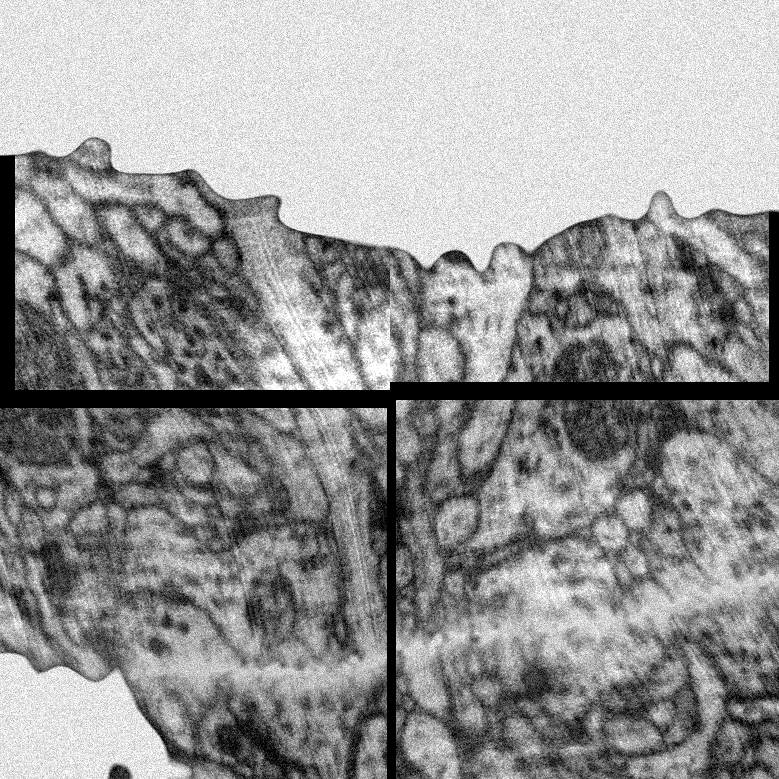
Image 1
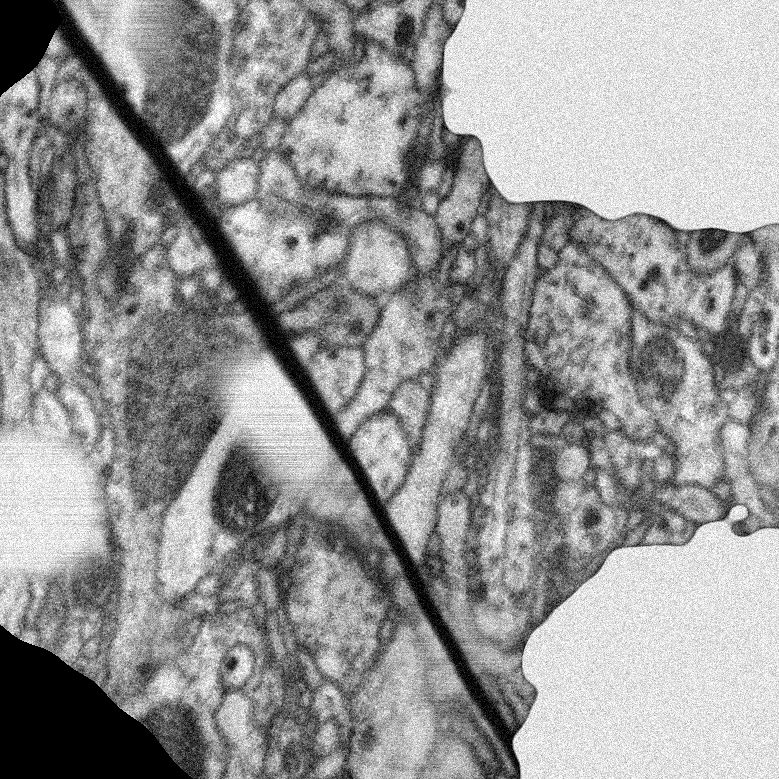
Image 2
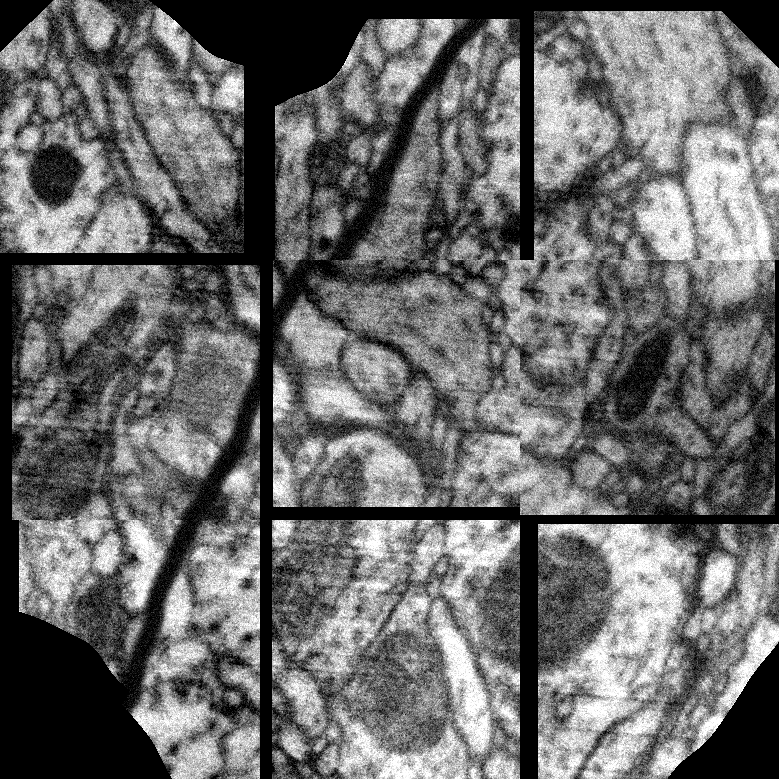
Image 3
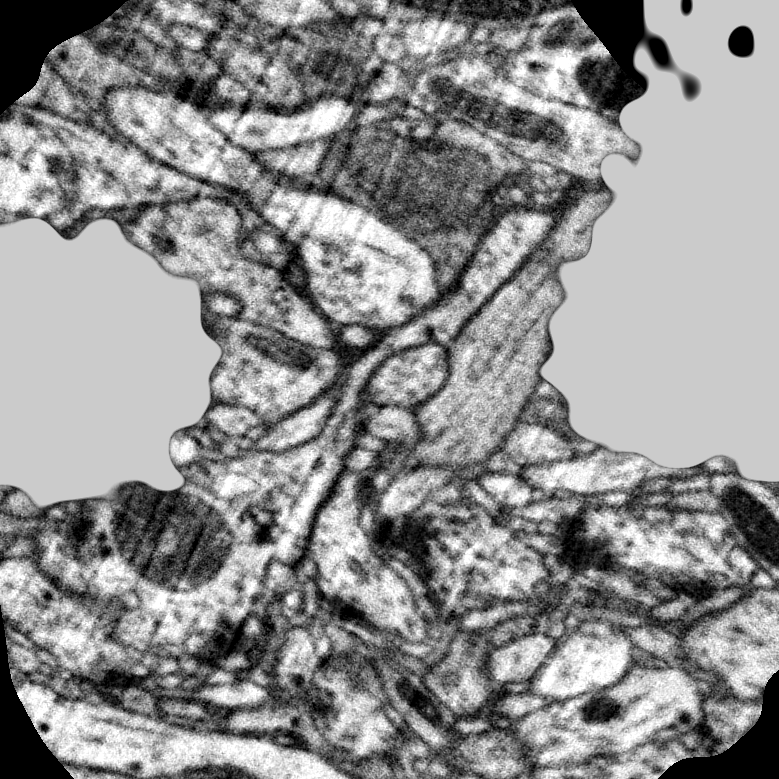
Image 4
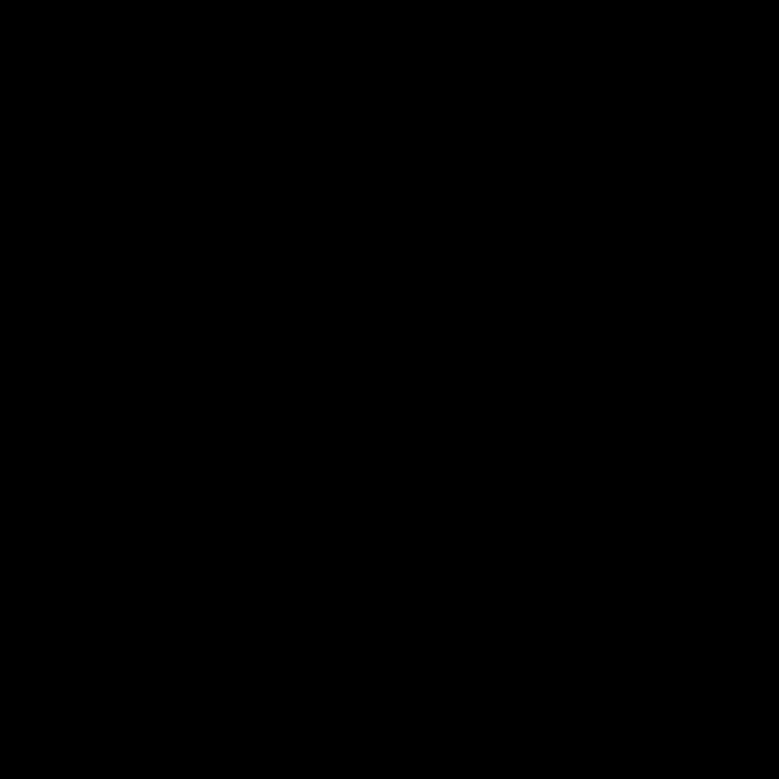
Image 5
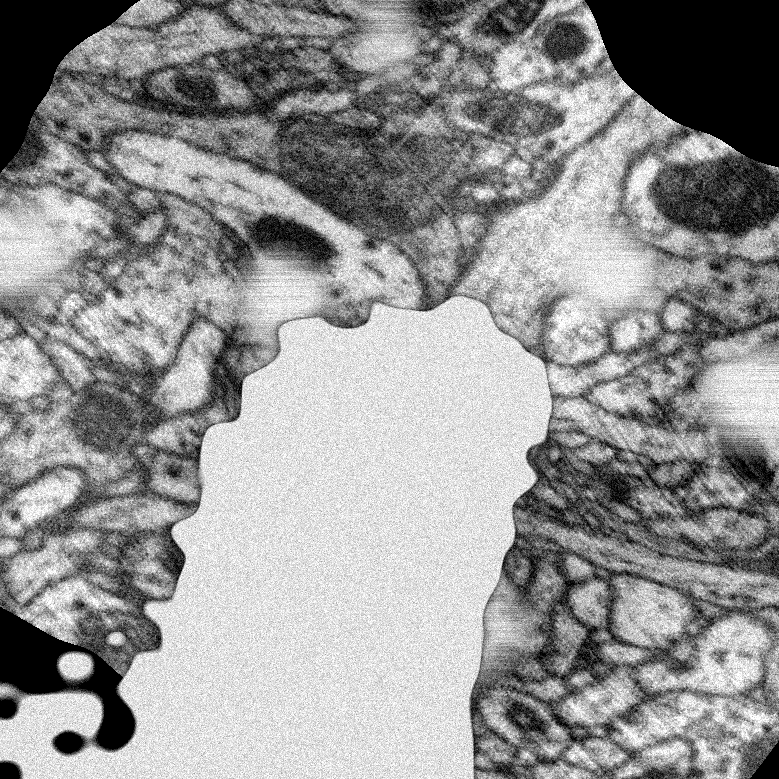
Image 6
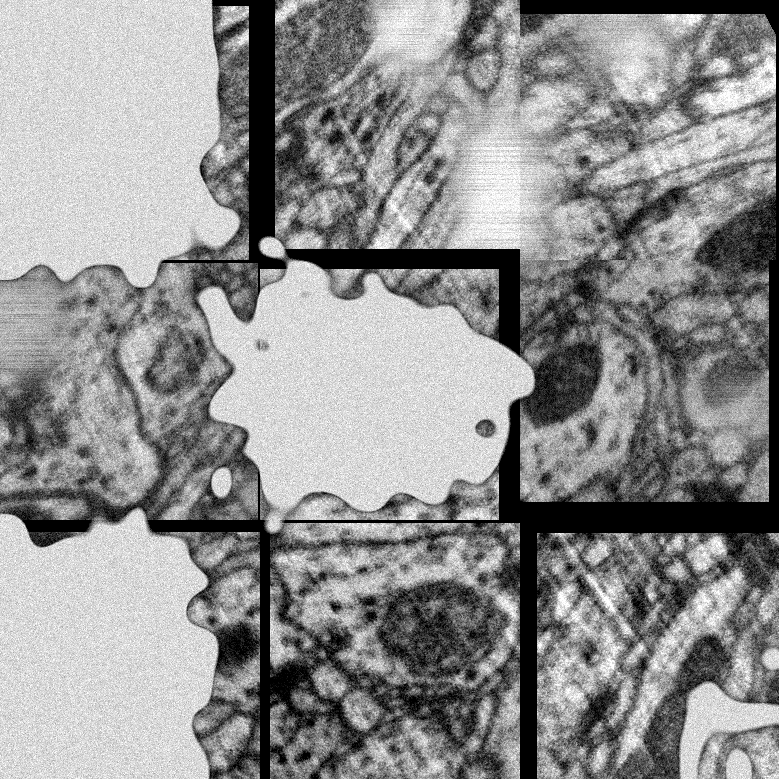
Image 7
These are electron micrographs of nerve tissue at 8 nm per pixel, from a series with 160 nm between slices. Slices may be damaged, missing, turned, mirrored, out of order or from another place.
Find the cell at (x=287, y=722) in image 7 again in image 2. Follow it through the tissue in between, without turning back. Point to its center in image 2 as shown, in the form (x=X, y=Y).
(x=290, y=98)

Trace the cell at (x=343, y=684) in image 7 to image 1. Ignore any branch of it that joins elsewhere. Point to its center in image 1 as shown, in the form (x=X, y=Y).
(x=611, y=533)

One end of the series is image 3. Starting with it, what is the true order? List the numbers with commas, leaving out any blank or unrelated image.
3, 4, 6, 2, 1, 7

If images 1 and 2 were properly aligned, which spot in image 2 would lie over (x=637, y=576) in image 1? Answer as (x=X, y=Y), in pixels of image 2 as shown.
(x=283, y=109)

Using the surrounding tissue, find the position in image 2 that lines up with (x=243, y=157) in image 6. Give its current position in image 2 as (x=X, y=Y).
(x=163, y=526)

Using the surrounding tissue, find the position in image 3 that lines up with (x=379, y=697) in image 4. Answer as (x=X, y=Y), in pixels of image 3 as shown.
(x=678, y=373)

